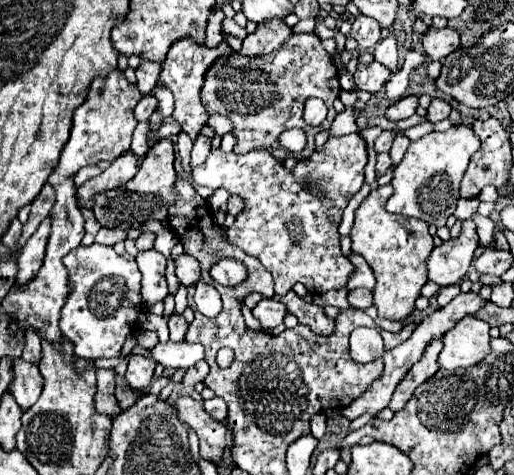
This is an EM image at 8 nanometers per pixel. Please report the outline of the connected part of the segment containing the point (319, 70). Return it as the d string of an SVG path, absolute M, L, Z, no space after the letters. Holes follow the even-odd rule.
M304 33L304 35L292 35L278 51L270 55L246 59L244 55L232 51L230 55L218 59L206 71L200 97L208 115L226 115L232 121L234 125L232 133L236 137L234 145L236 155L270 147L274 159L284 163L288 159L288 151L278 149L280 133L292 127L304 129L308 143L300 153L296 153L296 161L308 159L314 153L314 137L320 131L330 129L336 117L332 101L338 97L338 93L340 93L340 83L334 59L322 49L320 39L314 33ZM308 97L320 97L328 107L328 119L318 127L310 127L302 119L304 101Z

